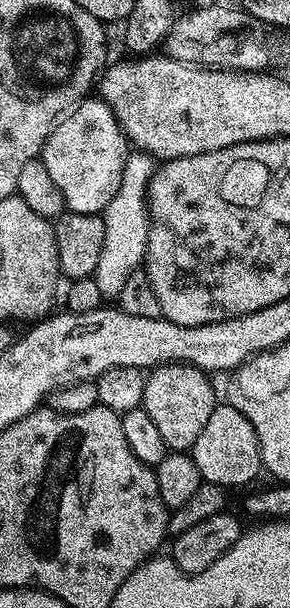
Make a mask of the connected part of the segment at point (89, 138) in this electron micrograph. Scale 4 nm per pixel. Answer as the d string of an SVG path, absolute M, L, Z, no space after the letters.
M87 99L80 103L80 107L76 107L76 111L72 111L72 115L68 115L55 127L52 135L48 135L40 159L44 167L48 167L48 172L52 174L56 187L60 187L69 212L101 214L112 199L112 195L116 195L120 187L126 159L131 152L132 146L126 140L126 132L122 129L110 106L101 99Z

